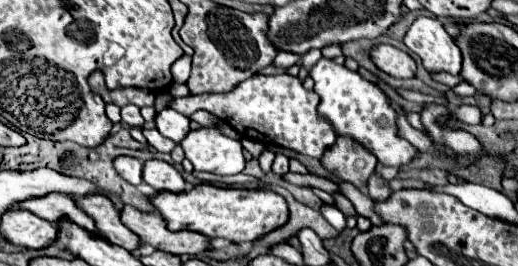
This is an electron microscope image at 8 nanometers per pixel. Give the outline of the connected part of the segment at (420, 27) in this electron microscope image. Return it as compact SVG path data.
M417 17L407 31L403 43L409 51L421 57L423 67L429 73L447 71L459 75L461 53L453 37L443 29L443 25L433 17Z

